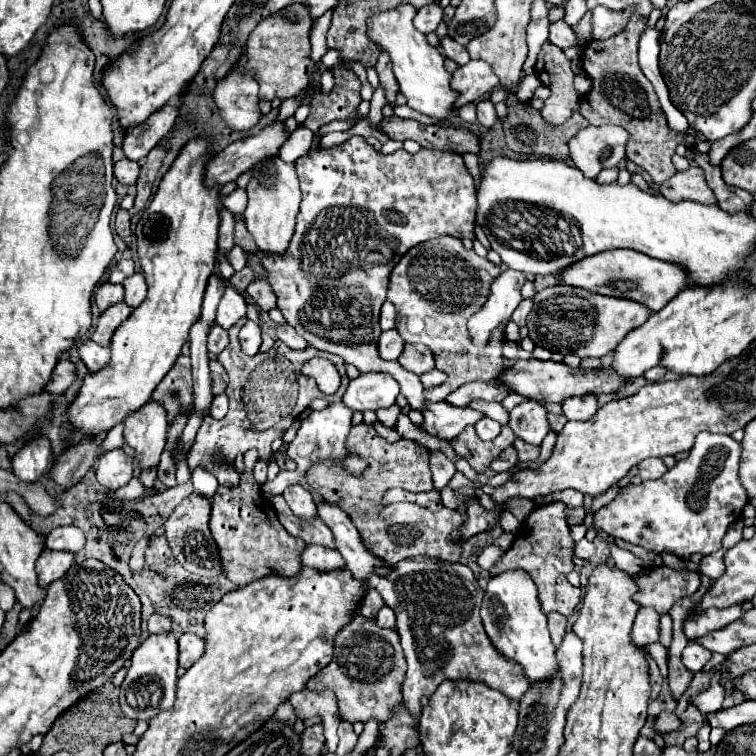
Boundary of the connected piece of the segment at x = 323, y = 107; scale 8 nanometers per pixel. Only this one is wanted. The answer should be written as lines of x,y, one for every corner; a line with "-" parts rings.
332,68
332,72
336,78
334,90
328,96
318,92
310,100
310,116
306,118
304,126
312,132
318,132
324,124
334,120
362,120
358,116
358,104
362,102
362,82
354,72
344,68

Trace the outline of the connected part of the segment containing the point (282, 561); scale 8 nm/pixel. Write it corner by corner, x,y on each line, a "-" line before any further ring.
250,450
250,466
246,466
246,470
242,472
240,484
236,488
218,486
212,498
210,516
210,530
220,548
226,578
240,588
274,572
286,578
296,576
298,570
302,570
302,552
306,548
306,544
300,538
290,536
278,522
272,502
262,498
260,486
252,476
254,460
258,460
258,452

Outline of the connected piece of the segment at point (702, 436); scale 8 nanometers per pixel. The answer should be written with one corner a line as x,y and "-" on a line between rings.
703,431
698,434
688,458
676,462
672,470
658,480
646,480
642,484
630,484
618,492
618,496
598,512
594,512
594,524
598,530
614,538
622,538
632,544
640,544
656,554
670,550
678,558
688,558
692,554
714,554
722,548
722,538
732,522
742,514
742,506
748,502
746,490
738,480
740,444
728,434
712,434

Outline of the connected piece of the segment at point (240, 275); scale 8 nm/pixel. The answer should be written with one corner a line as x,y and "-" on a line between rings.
246,266
244,270
240,270
240,272
236,272
232,278
230,278
230,284
238,290
238,292
244,292
246,290
246,286
252,282
256,278
256,274

